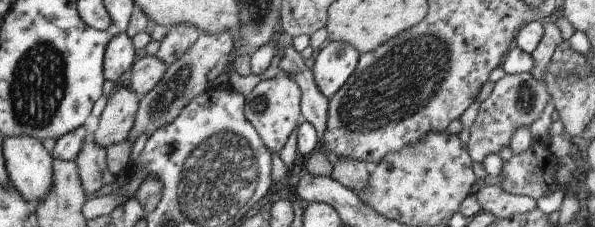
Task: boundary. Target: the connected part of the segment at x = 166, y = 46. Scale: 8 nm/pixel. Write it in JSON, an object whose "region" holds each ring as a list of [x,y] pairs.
{"region":[[[178,24],[169,28],[168,33],[159,42],[155,57],[166,66],[176,62],[180,54],[184,54],[199,35],[199,30],[188,24]]]}

